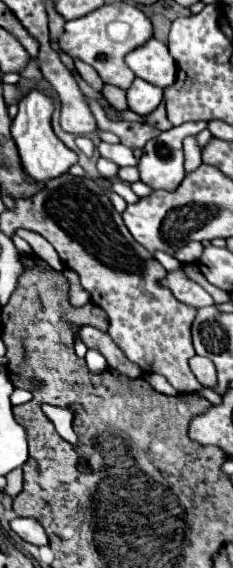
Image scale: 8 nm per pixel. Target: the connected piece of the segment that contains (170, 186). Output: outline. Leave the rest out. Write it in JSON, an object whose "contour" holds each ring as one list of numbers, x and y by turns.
{"contour":[[187,122,149,140,137,162,139,180,153,190,177,190,185,176,181,142,187,134,199,134,201,130,205,130,205,122]]}

